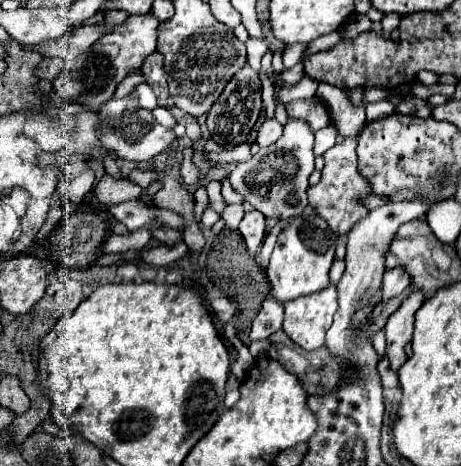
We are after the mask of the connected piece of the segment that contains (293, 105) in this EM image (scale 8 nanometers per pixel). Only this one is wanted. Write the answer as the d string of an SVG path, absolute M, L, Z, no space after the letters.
M317 97L305 99L305 101L291 101L285 105L285 111L287 111L289 119L307 121L311 131L319 131L331 123L331 117L329 117L325 103Z

